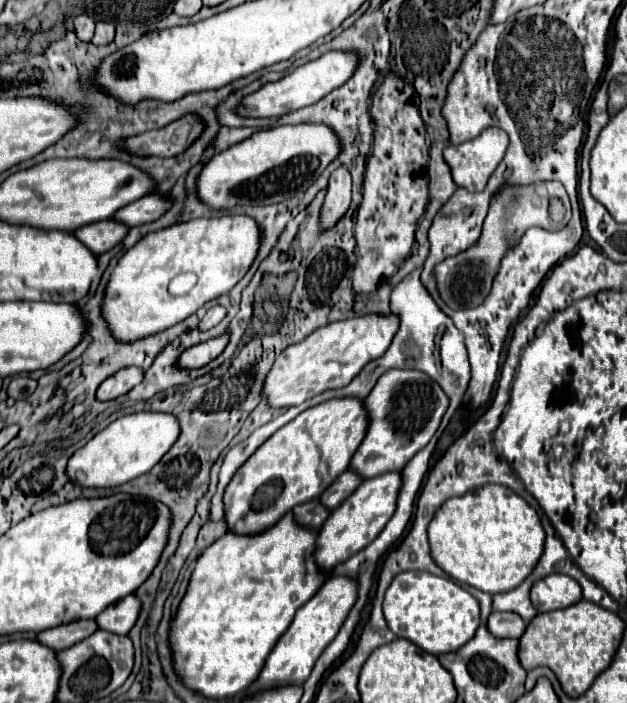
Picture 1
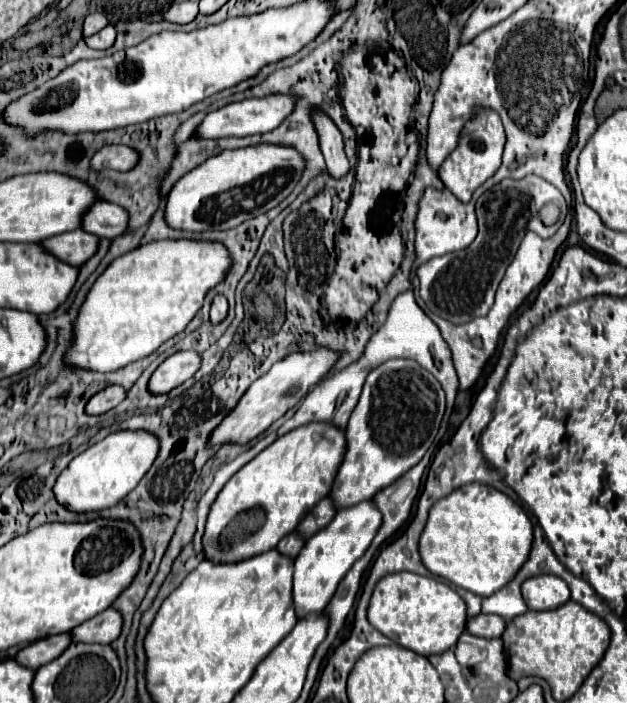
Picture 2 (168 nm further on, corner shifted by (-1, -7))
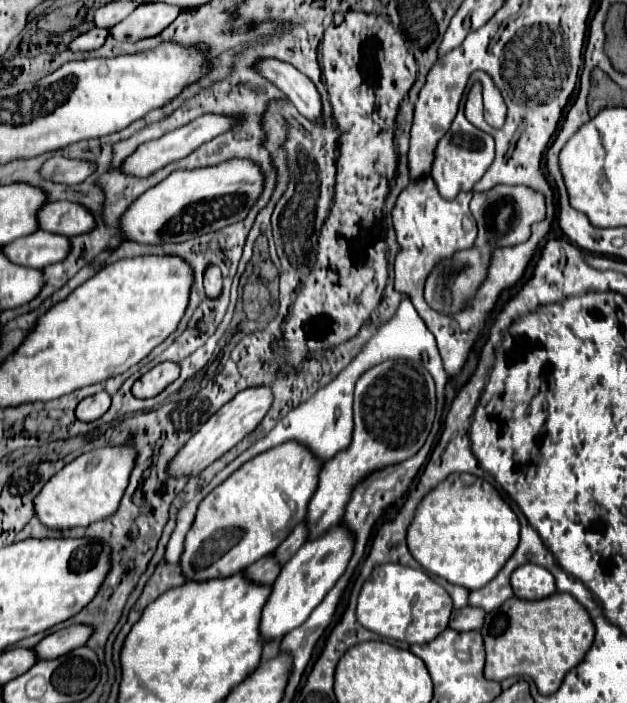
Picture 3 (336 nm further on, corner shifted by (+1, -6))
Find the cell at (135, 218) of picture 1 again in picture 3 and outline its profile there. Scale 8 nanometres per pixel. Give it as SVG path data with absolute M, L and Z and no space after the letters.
M56 201L42 205L42 209L38 211L38 225L42 231L74 237L88 233L94 221L92 213L88 213L86 207L70 201Z

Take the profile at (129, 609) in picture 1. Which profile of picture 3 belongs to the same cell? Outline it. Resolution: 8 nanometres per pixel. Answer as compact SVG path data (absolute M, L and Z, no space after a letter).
M70 625L66 629L58 629L50 635L46 635L36 647L36 659L52 659L52 657L62 657L66 653L70 653L76 647L82 647L84 641L88 641L90 637L90 627L84 625Z

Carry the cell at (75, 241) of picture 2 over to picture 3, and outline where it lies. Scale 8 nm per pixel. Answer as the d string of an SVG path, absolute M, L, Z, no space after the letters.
M34 231L2 247L8 261L34 269L42 269L46 265L62 261L68 255L68 249L70 243L64 235L44 231Z

